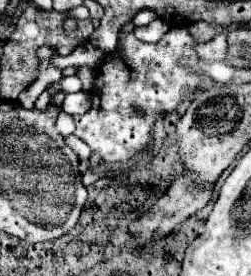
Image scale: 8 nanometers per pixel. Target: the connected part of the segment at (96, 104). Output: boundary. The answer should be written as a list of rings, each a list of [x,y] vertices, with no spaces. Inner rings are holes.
[[[172,28],[162,36],[158,44],[146,44],[138,40],[132,32],[126,34],[120,42],[120,58],[118,54],[112,54],[100,68],[96,86],[92,90],[92,108],[82,116],[74,116],[74,134],[84,140],[94,152],[100,152],[102,160],[106,162],[120,162],[134,156],[148,144],[150,128],[156,118],[164,112],[176,110],[182,98],[192,94],[194,86],[202,82],[202,78],[194,70],[178,66],[178,62],[184,58],[192,64],[198,62],[198,56],[194,52],[194,40],[186,32],[186,28]],[[106,72],[110,76],[108,82],[104,78]],[[134,106],[142,108],[142,114],[138,114]]]

